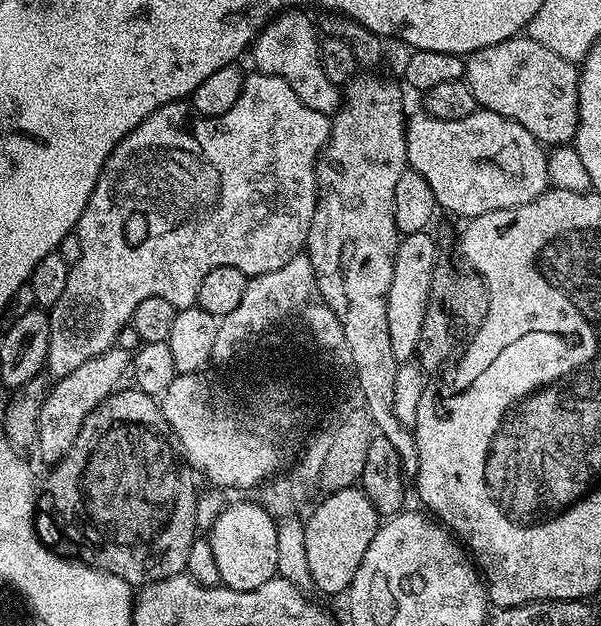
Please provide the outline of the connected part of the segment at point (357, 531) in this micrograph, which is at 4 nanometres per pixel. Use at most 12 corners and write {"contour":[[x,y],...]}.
{"contour":[[362,487],[303,524],[311,584],[346,593],[381,517]]}

